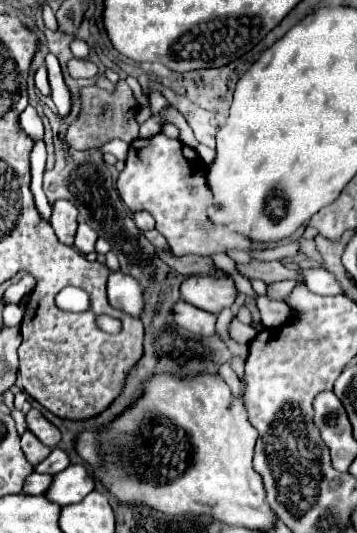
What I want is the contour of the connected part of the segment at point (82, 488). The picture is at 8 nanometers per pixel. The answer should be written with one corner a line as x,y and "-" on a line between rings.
71,464
63,472
55,474
53,484
45,496
61,506
67,506
81,502
93,490
95,490
95,480
87,472
87,468
83,464

